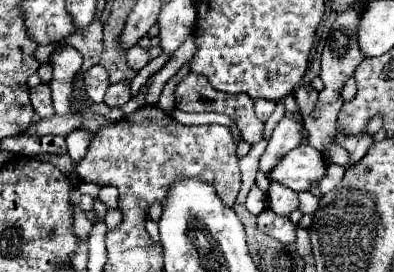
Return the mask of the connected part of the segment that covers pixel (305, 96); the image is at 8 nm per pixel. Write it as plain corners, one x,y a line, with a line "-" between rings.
302,85
302,87
298,87
298,91
294,91
294,97
296,97
296,107
300,109
300,115
308,117
314,111
314,105
316,105
316,99
318,99
318,91
314,91
308,85

